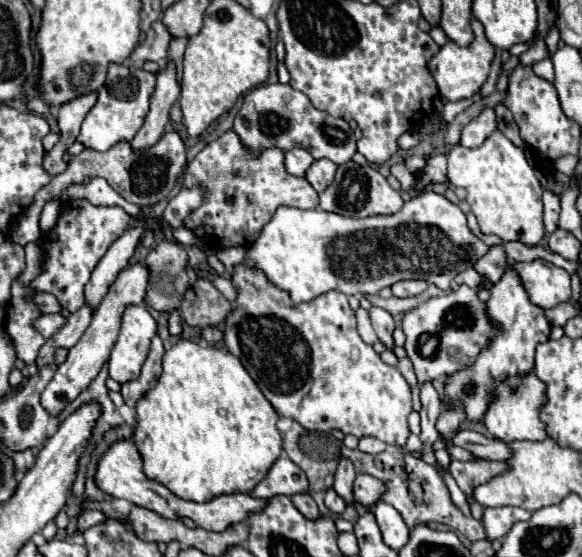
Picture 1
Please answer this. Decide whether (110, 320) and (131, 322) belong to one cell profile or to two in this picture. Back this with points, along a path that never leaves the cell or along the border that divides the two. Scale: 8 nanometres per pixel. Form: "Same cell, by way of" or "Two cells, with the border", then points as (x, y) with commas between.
Two cells, with the border (107, 364), (112, 349), (118, 340), (122, 317), (126, 307), (131, 304), (145, 304)

